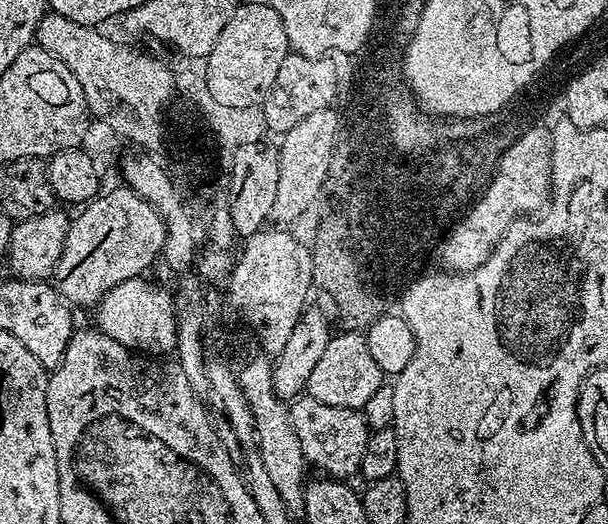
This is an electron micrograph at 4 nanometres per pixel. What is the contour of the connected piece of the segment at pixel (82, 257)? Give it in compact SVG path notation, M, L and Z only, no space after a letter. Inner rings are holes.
M118 185L111 192L100 194L82 208L79 216L72 218L67 225L67 236L61 257L55 266L53 286L58 291L64 303L72 308L94 308L103 296L109 294L117 285L130 279L138 279L144 274L143 270L154 259L158 260L163 254L165 245L165 225L162 217L151 205L137 193L133 193L126 185Z

